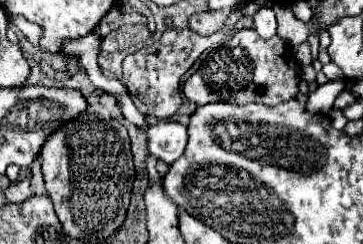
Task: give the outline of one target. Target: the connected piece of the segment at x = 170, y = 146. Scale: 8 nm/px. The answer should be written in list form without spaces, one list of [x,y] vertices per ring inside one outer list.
[[[161,120],[157,126],[147,128],[147,136],[149,152],[165,164],[173,164],[183,154],[187,144],[187,128],[171,120]]]

